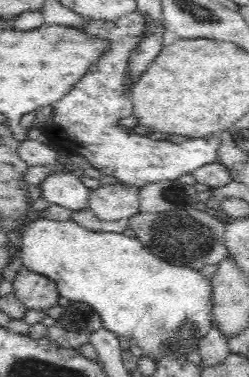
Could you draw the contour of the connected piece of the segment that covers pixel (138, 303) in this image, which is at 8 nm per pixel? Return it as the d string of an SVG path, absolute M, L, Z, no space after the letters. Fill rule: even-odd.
M38 218L24 227L20 242L20 258L24 267L55 280L60 297L92 306L100 315L106 330L117 337L127 336L132 346L139 346L151 359L172 352L174 334L186 320L195 326L195 340L198 341L212 328L214 316L211 279L204 277L200 270L176 266L152 254L138 237L87 230L72 219Z

